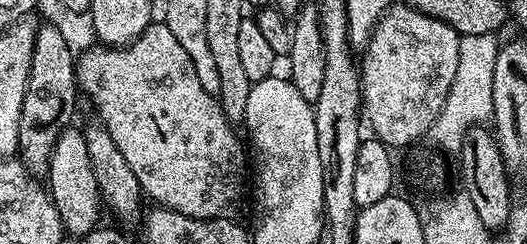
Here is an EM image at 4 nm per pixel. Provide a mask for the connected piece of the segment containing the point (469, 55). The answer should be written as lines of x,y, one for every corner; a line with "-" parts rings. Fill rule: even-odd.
465,34
460,37
457,52
457,76
453,76
449,96
429,135
430,141
435,141
443,150
458,152
462,148
467,130
486,123
494,116
493,68
496,67
501,47
501,42
497,39
495,34
482,34
481,36

